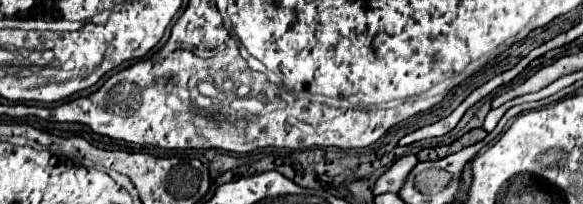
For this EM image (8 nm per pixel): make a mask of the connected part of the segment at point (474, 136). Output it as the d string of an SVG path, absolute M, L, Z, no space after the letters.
M472 129L472 131L468 131L466 135L462 135L458 141L454 141L452 145L448 145L448 147L446 147L446 155L456 153L456 151L460 151L460 149L468 147L468 145L474 145L474 143L482 141L486 135L488 135L488 133L486 133L484 129Z

